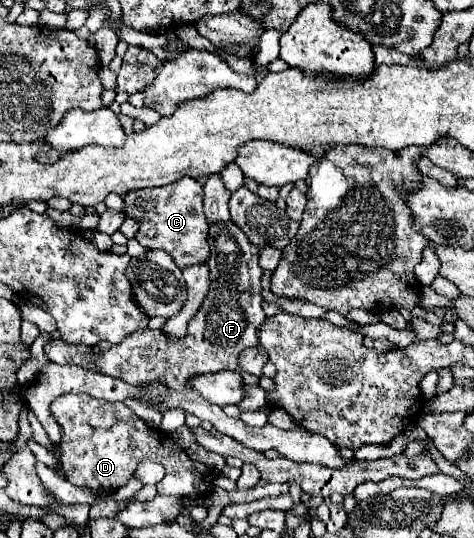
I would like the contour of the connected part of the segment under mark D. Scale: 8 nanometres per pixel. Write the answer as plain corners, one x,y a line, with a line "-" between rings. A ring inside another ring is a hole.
69,393
57,397
51,403
51,413
63,427
63,439
59,443
59,449
67,481
77,487
91,489
97,497
113,495
133,477
137,465
145,459
161,463
167,471
165,479
157,485
159,495
197,499
215,489
215,471
211,467
189,459
173,437
155,427
149,427
123,403
105,403
85,393

